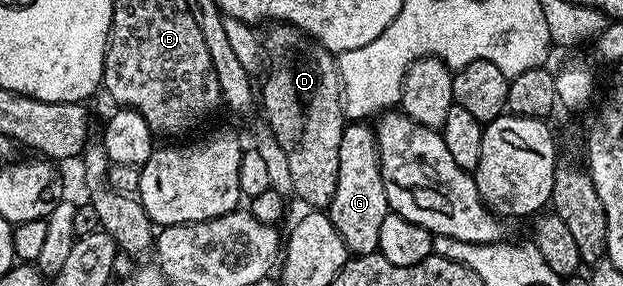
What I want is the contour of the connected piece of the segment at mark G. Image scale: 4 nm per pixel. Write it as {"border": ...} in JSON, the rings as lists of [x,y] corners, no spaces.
{"border":[[[354,120],[343,125],[340,136],[340,176],[336,180],[336,196],[328,213],[336,232],[344,240],[351,255],[373,254],[380,244],[380,224],[384,224],[390,205],[378,163],[378,139],[369,125]]]}

